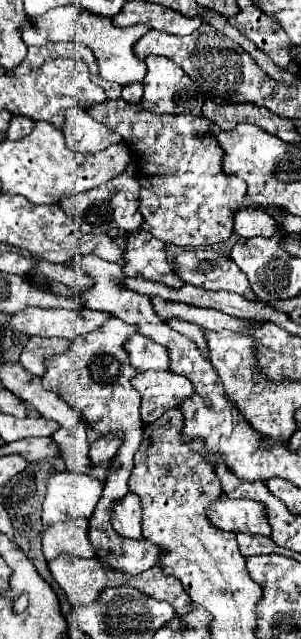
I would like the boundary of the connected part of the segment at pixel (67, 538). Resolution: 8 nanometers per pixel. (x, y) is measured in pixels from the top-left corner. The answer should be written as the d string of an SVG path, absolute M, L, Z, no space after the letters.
M69 519L63 523L49 525L43 533L43 553L45 559L51 561L57 555L72 554L89 559L96 555L96 551L87 537L87 519Z

